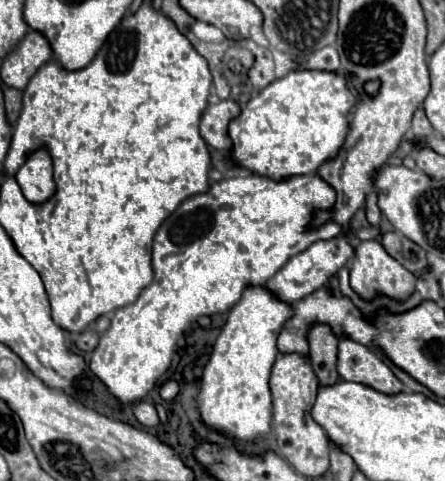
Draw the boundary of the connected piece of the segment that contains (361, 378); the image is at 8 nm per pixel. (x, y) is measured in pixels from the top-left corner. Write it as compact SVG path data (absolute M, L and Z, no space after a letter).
M339 336L337 372L343 380L371 384L371 388L379 392L401 392L403 390L401 380L377 356L377 352L373 352L365 344L351 340L349 336Z

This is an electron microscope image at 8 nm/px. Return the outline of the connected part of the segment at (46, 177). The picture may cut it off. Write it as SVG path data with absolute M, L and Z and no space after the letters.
M37 148L15 174L23 196L31 204L43 204L55 194L53 160L47 148Z

